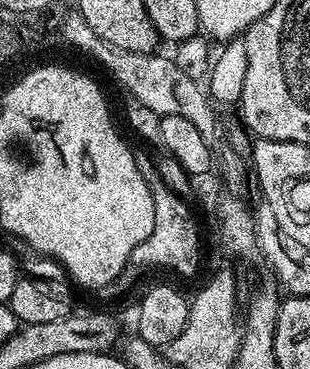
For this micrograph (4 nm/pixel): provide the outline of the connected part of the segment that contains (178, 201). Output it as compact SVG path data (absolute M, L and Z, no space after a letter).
M140 147L134 149L136 167L140 167L140 175L144 175L144 183L148 183L148 191L152 191L152 208L156 220L152 223L152 235L136 247L130 256L131 262L138 265L159 265L162 269L171 269L182 277L194 277L198 273L198 252L202 245L198 242L198 221L190 210L190 205L162 178L158 165Z

